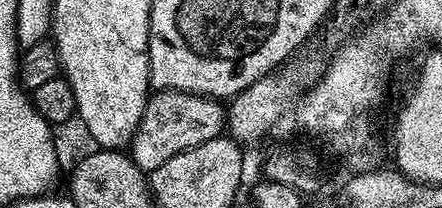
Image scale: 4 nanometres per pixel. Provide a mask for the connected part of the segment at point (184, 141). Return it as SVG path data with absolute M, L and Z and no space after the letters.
M159 89L151 92L146 99L144 115L140 127L136 127L134 138L128 146L128 156L134 160L145 174L156 171L163 163L168 163L172 155L200 147L208 139L216 139L224 133L224 109L215 98L201 97L195 93L181 93L175 89Z

